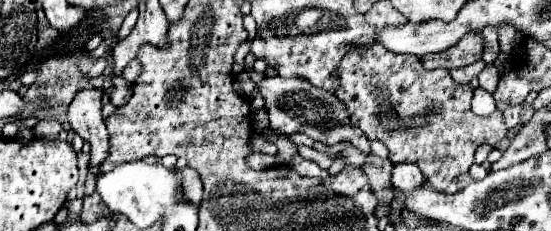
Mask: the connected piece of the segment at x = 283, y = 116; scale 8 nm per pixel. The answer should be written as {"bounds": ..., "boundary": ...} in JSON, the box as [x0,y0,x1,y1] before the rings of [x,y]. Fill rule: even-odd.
{"bounds":[258,76,370,154],"boundary":[[[280,76],[262,78],[258,82],[258,90],[264,98],[266,108],[268,108],[270,126],[280,130],[282,134],[302,132],[302,134],[306,134],[322,144],[328,144],[328,146],[338,144],[338,142],[350,142],[360,152],[370,154],[370,140],[360,130],[352,130],[350,120],[346,118],[346,110],[334,94],[326,94],[324,90],[310,86],[308,82],[302,82],[302,78],[284,80]]]}

